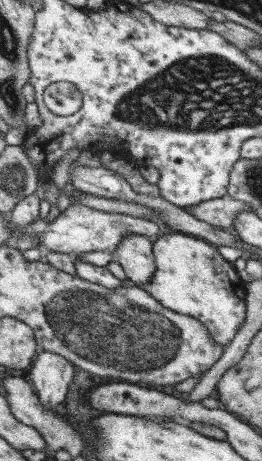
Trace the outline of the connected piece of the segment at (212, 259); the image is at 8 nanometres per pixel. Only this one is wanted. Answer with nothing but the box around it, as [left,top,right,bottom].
[138,231,244,344]

